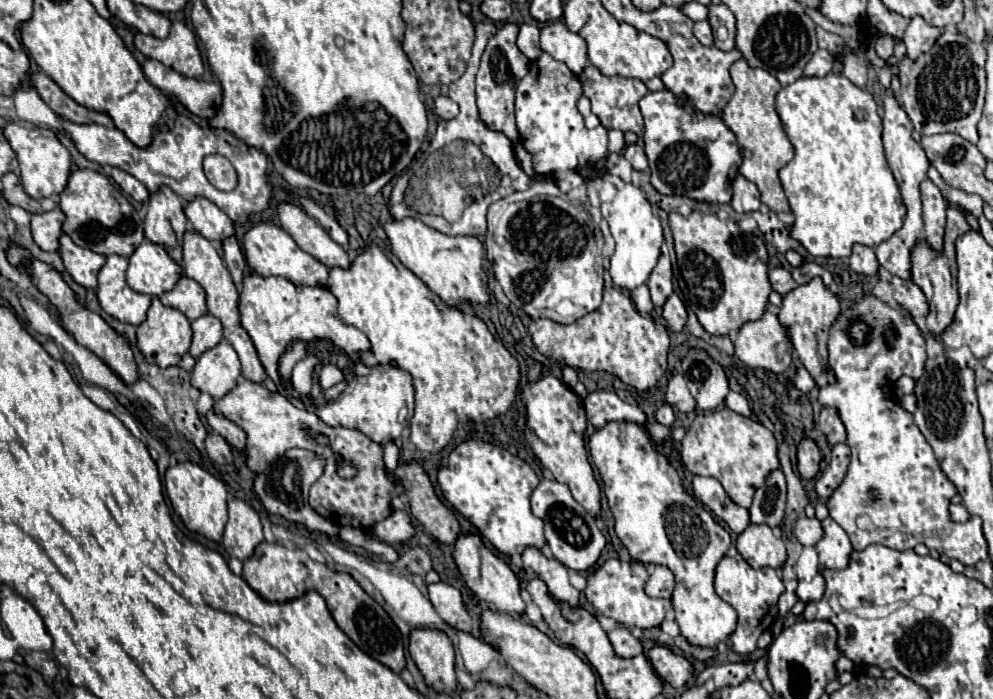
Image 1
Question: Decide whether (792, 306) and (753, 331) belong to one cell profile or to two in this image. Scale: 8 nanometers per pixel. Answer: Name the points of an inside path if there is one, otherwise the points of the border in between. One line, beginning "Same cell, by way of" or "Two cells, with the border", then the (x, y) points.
Two cells, with the border (778, 316), (779, 322), (783, 324), (784, 327), (788, 328), (788, 335), (789, 338), (791, 338), (792, 347), (794, 347), (795, 354)

